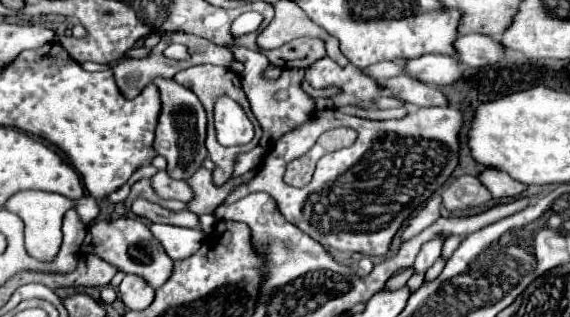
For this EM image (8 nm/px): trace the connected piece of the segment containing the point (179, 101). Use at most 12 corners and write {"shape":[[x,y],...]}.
{"shape":[[156,77],[154,147],[170,177],[188,179],[208,155],[206,113],[192,91]]}

